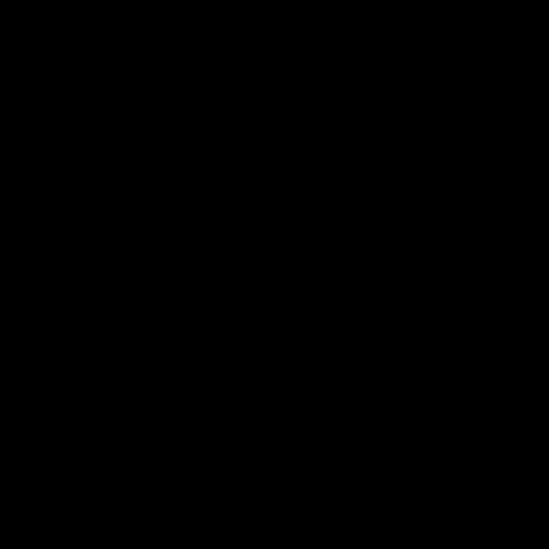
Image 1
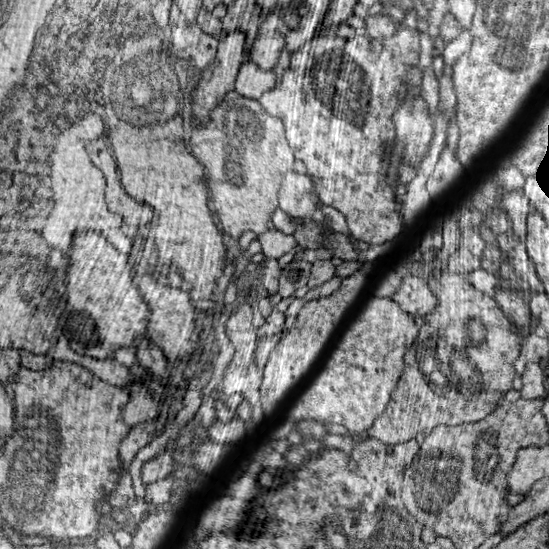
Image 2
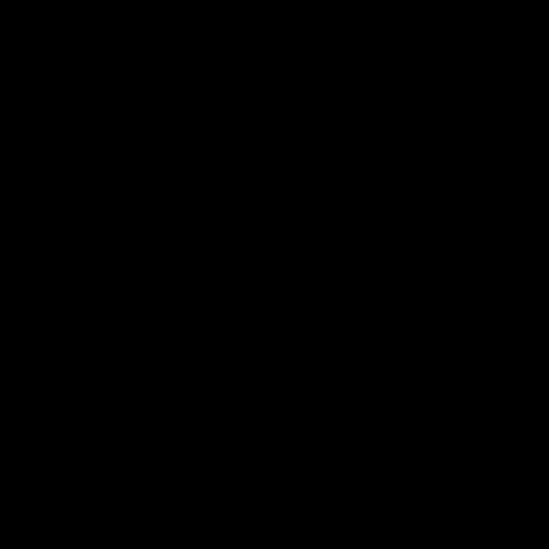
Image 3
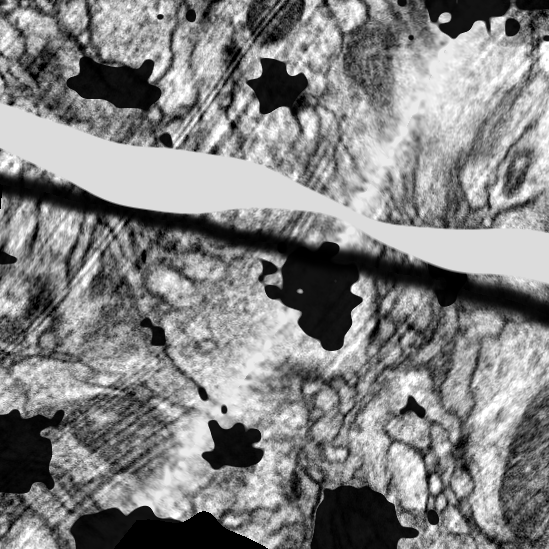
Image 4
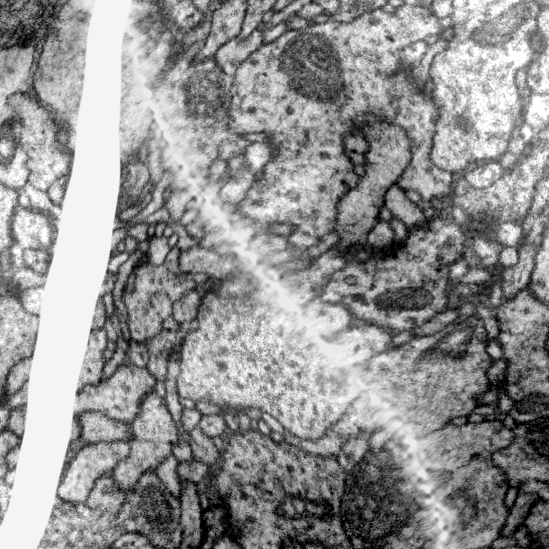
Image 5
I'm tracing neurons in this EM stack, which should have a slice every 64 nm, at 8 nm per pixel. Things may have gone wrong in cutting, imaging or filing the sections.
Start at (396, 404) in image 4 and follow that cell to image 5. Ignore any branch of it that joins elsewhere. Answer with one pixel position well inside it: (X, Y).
(120, 398)

